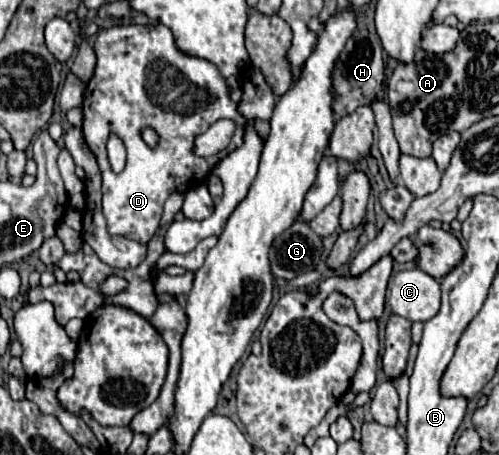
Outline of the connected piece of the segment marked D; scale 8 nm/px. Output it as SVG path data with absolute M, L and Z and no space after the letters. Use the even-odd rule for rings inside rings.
M161 23L119 25L103 29L99 31L93 49L97 55L97 67L87 83L83 101L83 137L103 171L103 213L107 219L107 229L111 235L123 235L147 243L159 229L163 203L167 201L167 197L171 193L187 193L199 187L225 155L243 145L245 121L237 113L237 103L229 99L229 87L219 69L211 61L183 53L175 43L173 31ZM219 119L235 121L235 133L227 149L211 157L193 155L193 139L205 133ZM147 127L151 127L159 135L159 143L153 149L143 141L143 129ZM113 133L119 135L119 139L127 147L127 167L121 173L113 173L107 159L107 141Z

